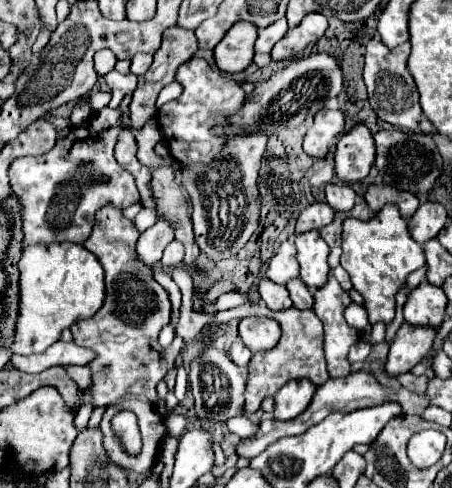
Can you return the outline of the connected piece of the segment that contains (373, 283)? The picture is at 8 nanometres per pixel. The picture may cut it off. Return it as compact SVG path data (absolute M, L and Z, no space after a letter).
M389 203L369 221L345 219L343 223L343 255L341 267L349 273L353 289L365 299L369 323L389 323L395 315L395 295L403 287L409 273L425 265L423 249L409 235L407 223L399 213L399 207Z

